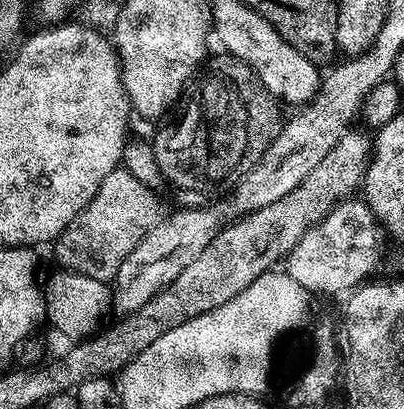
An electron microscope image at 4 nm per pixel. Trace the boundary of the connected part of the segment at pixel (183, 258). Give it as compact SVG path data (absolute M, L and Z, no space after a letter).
M181 210L170 218L162 217L151 228L151 232L143 236L131 256L127 256L123 264L119 264L117 277L111 283L112 313L126 316L143 308L147 300L170 286L175 276L179 276L179 272L183 272L183 268L187 268L187 264L191 264L191 260L195 260L195 256L199 256L199 252L203 252L207 244L211 244L218 229L217 214L213 210Z

